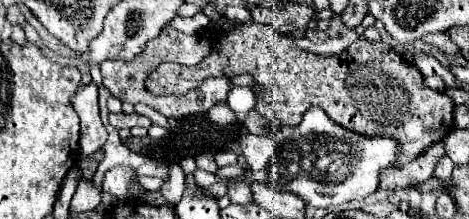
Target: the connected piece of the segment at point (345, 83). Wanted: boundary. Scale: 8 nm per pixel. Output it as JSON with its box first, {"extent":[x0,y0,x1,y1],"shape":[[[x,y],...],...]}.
{"extent":[145,17,453,165],"shape":[[[225,17],[215,23],[219,31],[219,49],[193,67],[177,63],[159,65],[145,81],[149,93],[155,95],[185,95],[207,77],[235,77],[251,73],[259,85],[267,89],[267,105],[259,101],[259,109],[267,119],[277,119],[281,125],[297,125],[303,113],[319,105],[335,123],[361,135],[393,137],[403,145],[399,165],[419,157],[429,145],[441,141],[453,129],[453,101],[449,95],[429,89],[423,73],[403,59],[403,55],[387,43],[369,39],[353,41],[341,55],[321,57],[303,51],[287,35],[281,35],[269,25],[237,25]]]}

